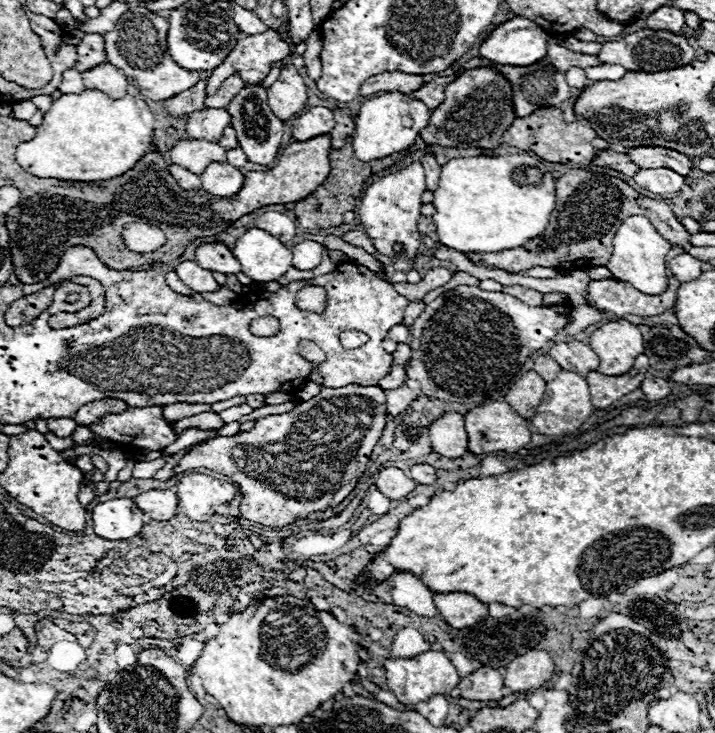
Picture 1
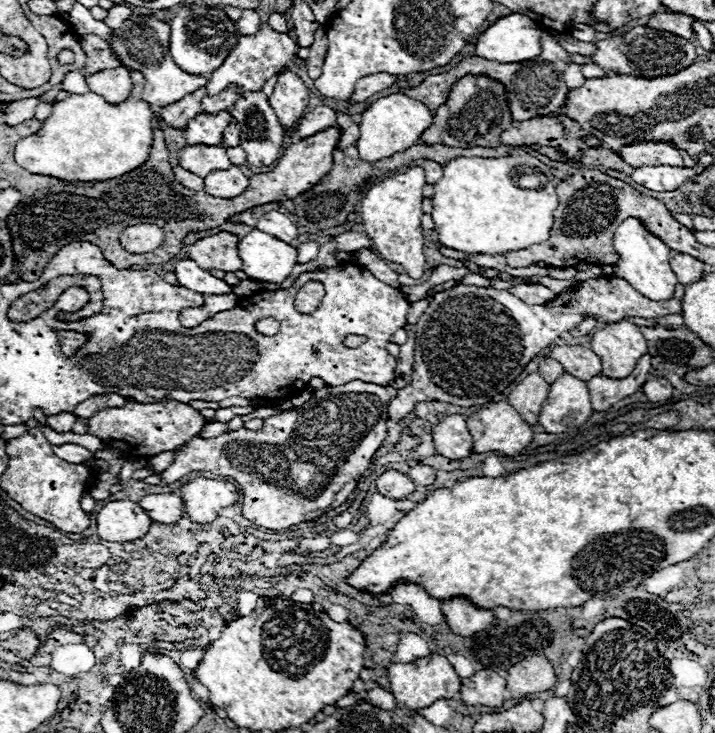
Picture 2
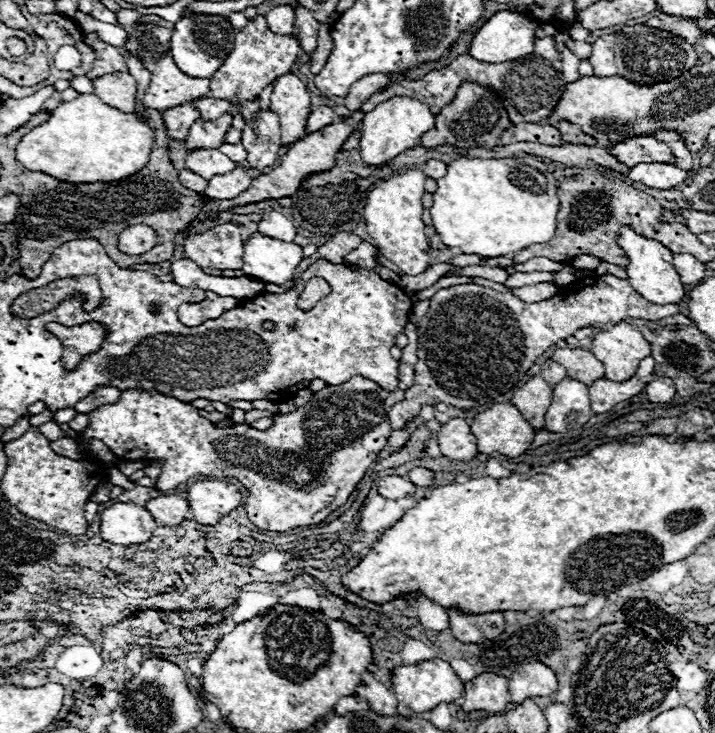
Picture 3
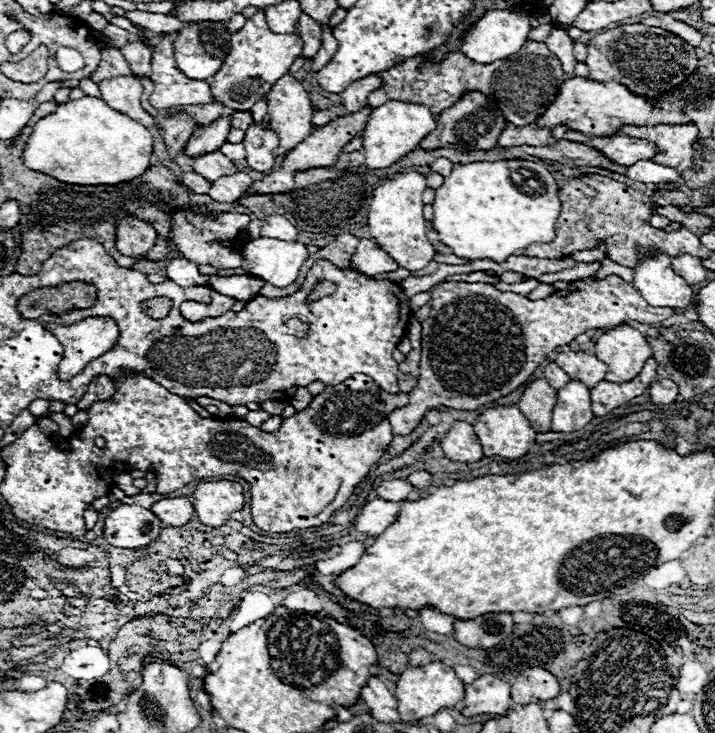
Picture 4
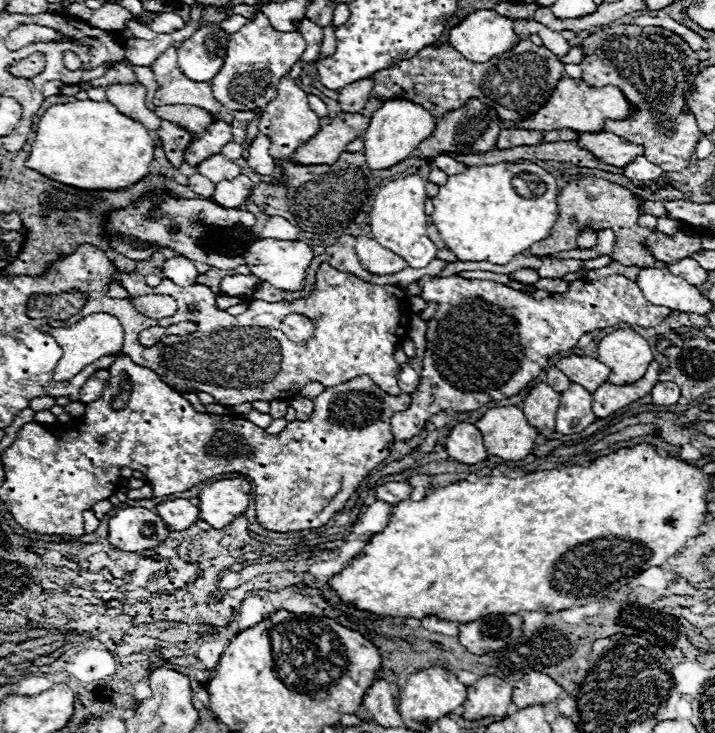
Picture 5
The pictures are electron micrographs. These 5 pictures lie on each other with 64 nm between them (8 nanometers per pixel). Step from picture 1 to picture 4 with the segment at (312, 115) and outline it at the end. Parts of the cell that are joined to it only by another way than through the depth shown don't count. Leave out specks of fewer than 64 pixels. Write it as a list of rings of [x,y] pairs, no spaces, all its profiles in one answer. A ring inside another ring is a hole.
[[[318,110],[318,112],[314,112],[314,116],[312,116],[312,124],[314,124],[316,128],[320,128],[320,126],[332,122],[332,120],[336,120],[336,114],[330,112],[330,110]]]

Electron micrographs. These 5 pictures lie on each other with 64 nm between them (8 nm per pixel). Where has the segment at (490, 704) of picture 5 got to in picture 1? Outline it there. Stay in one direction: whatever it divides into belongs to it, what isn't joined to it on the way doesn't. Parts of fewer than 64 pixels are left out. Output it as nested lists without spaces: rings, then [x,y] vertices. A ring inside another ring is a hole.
[[[482,666],[474,670],[470,676],[464,676],[458,684],[460,696],[466,700],[500,700],[504,680],[496,668]]]

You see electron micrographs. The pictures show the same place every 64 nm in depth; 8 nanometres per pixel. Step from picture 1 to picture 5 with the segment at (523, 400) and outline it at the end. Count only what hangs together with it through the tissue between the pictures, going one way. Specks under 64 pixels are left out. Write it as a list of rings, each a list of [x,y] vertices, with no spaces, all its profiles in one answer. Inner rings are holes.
[[[540,382],[526,394],[522,402],[522,412],[528,416],[528,422],[542,434],[548,436],[554,432],[554,416],[560,404],[560,394],[552,390],[550,384]]]

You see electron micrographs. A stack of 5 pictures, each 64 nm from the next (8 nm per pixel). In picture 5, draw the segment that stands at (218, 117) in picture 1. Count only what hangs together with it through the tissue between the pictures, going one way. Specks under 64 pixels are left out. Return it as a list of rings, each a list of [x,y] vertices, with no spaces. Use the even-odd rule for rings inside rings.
[[[216,120],[204,132],[198,132],[192,136],[192,142],[184,152],[184,160],[190,166],[196,166],[200,164],[200,160],[206,160],[208,156],[212,156],[212,152],[220,152],[220,148],[228,144],[228,140],[232,140],[230,124],[224,120]]]

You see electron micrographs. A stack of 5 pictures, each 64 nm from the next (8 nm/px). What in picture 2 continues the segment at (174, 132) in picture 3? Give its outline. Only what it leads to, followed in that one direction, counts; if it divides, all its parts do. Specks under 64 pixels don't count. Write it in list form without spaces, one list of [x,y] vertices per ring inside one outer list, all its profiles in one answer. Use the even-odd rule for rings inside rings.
[[[198,88],[196,92],[192,92],[190,96],[184,96],[182,100],[168,104],[166,108],[160,108],[160,116],[164,118],[164,122],[168,122],[170,126],[180,126],[186,128],[186,124],[190,122],[190,118],[194,114],[200,114],[200,102],[206,96],[206,88]]]

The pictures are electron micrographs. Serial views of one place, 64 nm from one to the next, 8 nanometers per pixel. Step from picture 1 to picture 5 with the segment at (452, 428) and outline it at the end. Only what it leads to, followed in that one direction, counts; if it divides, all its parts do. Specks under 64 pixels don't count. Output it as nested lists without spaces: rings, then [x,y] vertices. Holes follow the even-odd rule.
[[[458,422],[454,430],[448,434],[444,446],[448,458],[462,464],[476,464],[488,458],[478,428],[468,422]]]

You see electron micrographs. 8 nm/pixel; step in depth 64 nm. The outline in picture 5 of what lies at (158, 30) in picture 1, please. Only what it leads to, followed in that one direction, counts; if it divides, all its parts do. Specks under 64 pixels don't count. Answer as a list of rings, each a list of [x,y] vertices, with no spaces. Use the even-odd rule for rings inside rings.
[[[166,48],[152,64],[154,78],[158,82],[158,90],[154,96],[154,106],[172,106],[172,104],[184,104],[184,106],[198,106],[212,112],[218,120],[218,112],[222,110],[222,104],[214,100],[210,82],[194,82],[188,80],[176,62],[176,48]]]

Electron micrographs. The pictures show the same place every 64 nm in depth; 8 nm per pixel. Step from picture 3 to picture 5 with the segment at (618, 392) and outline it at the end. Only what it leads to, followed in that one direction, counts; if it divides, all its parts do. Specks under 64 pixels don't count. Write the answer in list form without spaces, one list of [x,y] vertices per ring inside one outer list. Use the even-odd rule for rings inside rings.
[[[652,360],[652,364],[648,364],[646,374],[632,384],[624,384],[624,386],[616,386],[610,382],[600,384],[598,390],[592,394],[592,408],[596,418],[606,418],[616,410],[632,404],[634,400],[650,394],[650,390],[658,382],[658,374],[660,374],[660,366],[658,362]]]

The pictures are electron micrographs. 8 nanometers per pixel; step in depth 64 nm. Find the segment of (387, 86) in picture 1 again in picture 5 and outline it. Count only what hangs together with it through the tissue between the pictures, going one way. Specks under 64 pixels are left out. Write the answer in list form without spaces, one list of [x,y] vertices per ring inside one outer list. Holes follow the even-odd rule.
[[[364,78],[358,80],[356,84],[348,84],[348,88],[342,88],[338,94],[338,102],[340,108],[344,112],[360,112],[364,108],[364,104],[370,100],[370,92],[372,92],[374,80],[372,78]]]

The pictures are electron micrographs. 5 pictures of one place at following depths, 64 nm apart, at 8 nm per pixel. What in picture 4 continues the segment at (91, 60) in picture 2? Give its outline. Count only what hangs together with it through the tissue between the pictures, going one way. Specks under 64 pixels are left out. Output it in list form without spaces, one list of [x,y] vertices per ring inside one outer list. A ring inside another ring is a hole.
[[[98,42],[98,46],[100,46],[100,52],[102,52],[102,60],[100,60],[96,72],[90,74],[90,80],[100,82],[108,76],[130,76],[132,74],[130,66],[124,60],[124,56],[120,54],[120,50],[116,50],[112,46],[106,46],[102,42]]]

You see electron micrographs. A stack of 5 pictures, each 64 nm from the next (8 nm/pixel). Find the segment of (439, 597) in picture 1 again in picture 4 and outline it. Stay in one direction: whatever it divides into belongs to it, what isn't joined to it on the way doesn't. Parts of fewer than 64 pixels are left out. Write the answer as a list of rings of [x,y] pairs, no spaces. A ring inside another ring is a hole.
[[[482,614],[472,620],[454,620],[454,638],[468,648],[492,648],[514,628],[510,614]]]

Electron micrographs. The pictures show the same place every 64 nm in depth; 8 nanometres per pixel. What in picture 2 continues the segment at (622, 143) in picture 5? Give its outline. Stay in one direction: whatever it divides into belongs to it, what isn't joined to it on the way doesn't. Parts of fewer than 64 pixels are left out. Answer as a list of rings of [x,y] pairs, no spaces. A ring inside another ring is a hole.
[[[630,144],[620,150],[620,156],[624,156],[634,168],[644,164],[672,164],[684,168],[684,158],[668,144]]]

